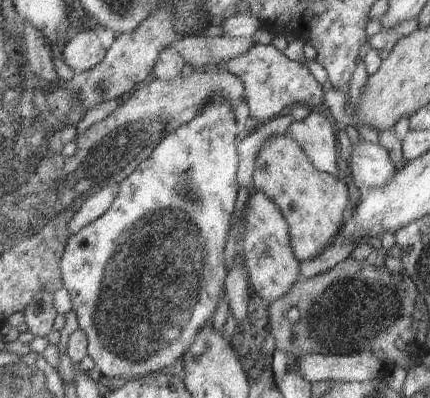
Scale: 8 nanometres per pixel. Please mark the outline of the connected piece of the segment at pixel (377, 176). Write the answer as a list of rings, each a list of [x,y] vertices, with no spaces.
[[[368,140],[350,142],[351,156],[348,168],[355,185],[363,192],[383,187],[397,175],[397,167],[390,159],[390,152],[380,143]]]

